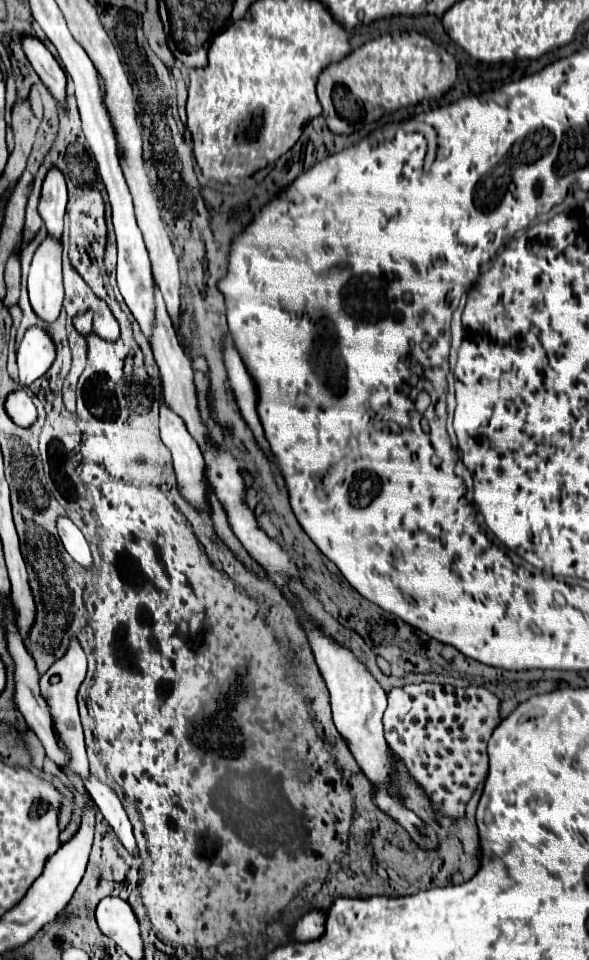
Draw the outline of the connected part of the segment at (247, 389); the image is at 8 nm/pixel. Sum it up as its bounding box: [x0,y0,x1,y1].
[225,336,269,452]

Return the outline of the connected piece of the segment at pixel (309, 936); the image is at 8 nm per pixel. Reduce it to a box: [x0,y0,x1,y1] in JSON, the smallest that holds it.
[293,912,325,942]

